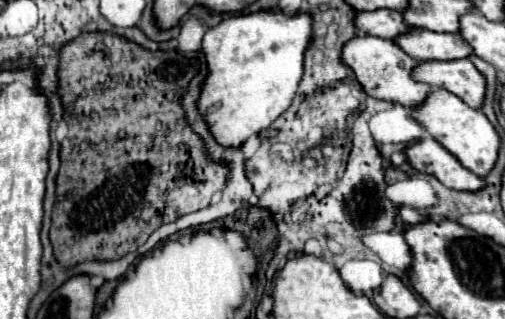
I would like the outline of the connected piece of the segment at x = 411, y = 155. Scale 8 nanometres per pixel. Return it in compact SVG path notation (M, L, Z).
M426 137L406 149L408 163L420 173L434 175L446 187L456 191L482 191L484 179L462 167L462 163L446 151L436 139Z

